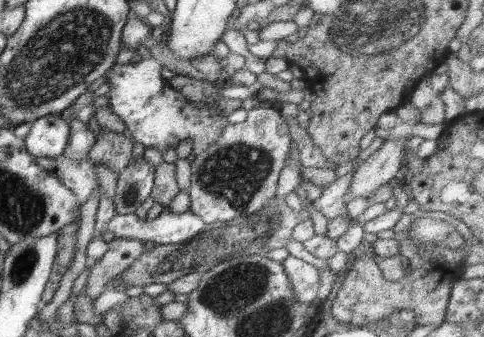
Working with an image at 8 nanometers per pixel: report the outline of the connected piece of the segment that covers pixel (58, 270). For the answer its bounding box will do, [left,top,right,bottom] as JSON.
[42,222,79,306]

